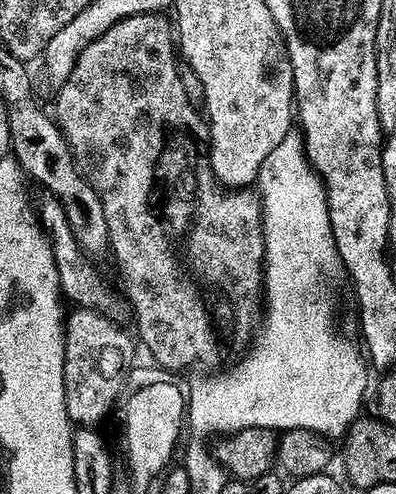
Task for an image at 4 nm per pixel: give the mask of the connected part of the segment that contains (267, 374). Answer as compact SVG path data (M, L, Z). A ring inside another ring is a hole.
M289 131L270 151L270 155L266 155L260 168L259 185L264 232L262 297L268 300L268 310L262 313L264 326L261 329L259 326L250 348L243 354L245 357L237 365L230 366L217 377L208 377L197 385L187 386L186 421L192 424L196 433L231 435L239 429L250 427L273 431L306 428L328 439L340 439L352 422L361 416L360 404L364 401L364 388L368 385L369 366L363 360L356 361L355 349L348 345L346 338L336 334L332 293L324 278L324 265L337 260L328 214L328 197L324 194L323 181L308 163L308 157L304 154L304 139L299 132Z

